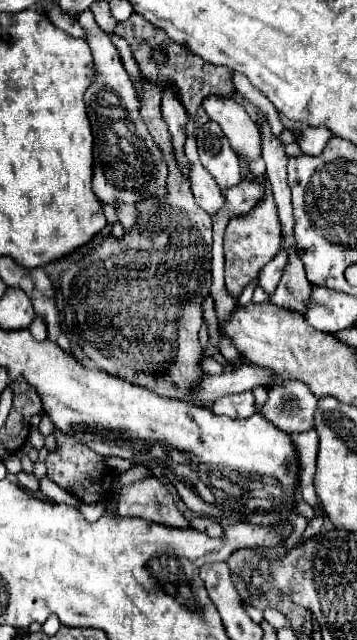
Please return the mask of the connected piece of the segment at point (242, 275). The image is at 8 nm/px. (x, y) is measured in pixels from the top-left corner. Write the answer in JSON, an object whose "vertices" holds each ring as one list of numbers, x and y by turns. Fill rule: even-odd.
{"vertices":[[268,188,266,198,252,212,248,212,244,218,230,220,230,224,226,226,226,232,224,232,224,256,226,256,224,274,226,274,226,290,230,292,230,296,240,298,242,290,256,280,262,266,266,266,268,260,272,260,280,250,282,250,282,232,280,232,280,222,278,222,274,198]]}

